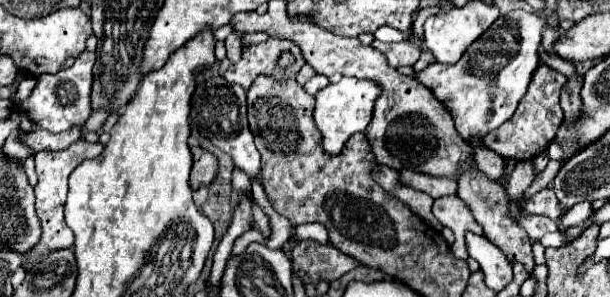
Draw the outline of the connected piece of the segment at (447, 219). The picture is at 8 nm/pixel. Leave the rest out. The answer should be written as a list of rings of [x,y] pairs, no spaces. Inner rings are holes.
[[[441,196],[439,200],[433,202],[433,216],[443,226],[447,226],[455,232],[455,244],[451,246],[451,250],[457,258],[465,260],[469,256],[465,250],[465,232],[469,230],[475,234],[483,234],[483,228],[475,222],[475,218],[471,216],[465,202],[457,196]]]

